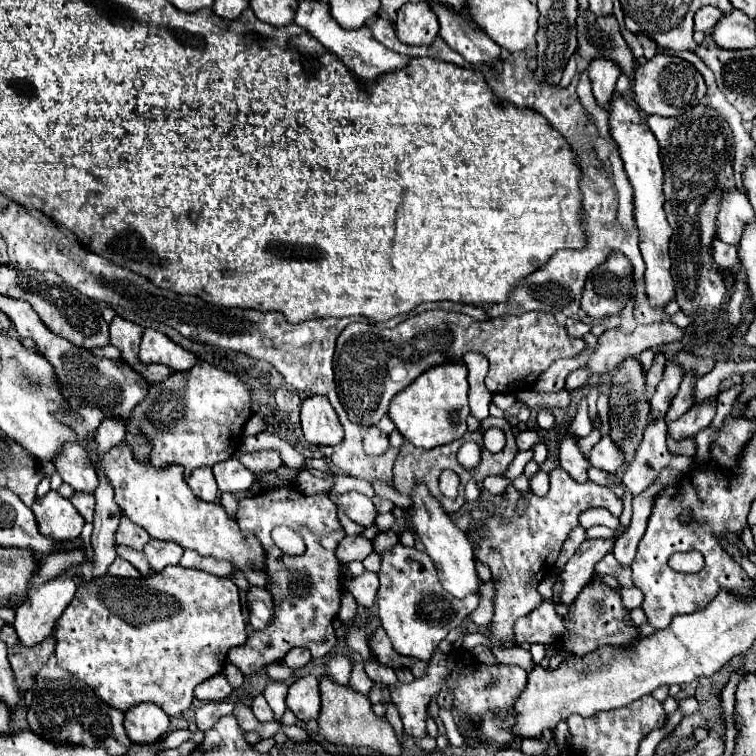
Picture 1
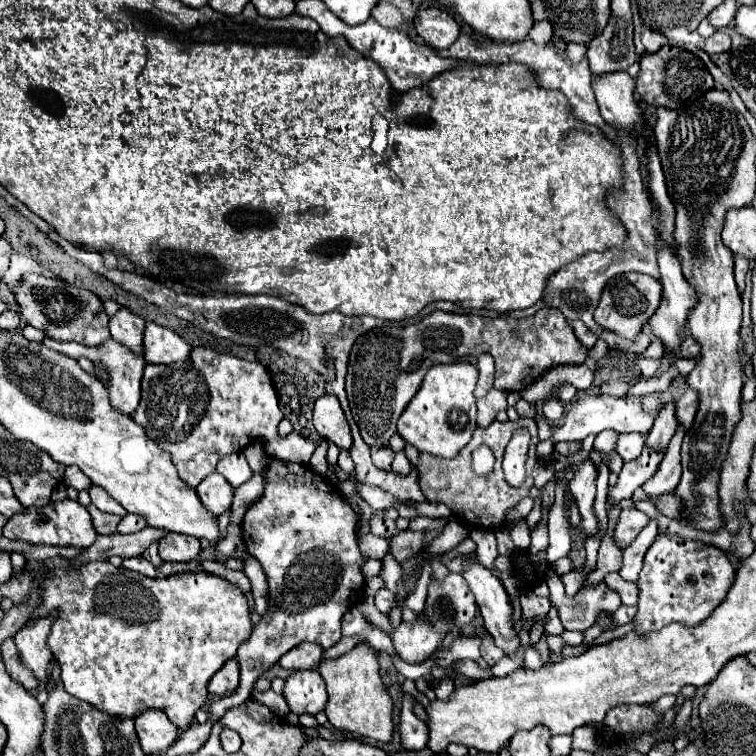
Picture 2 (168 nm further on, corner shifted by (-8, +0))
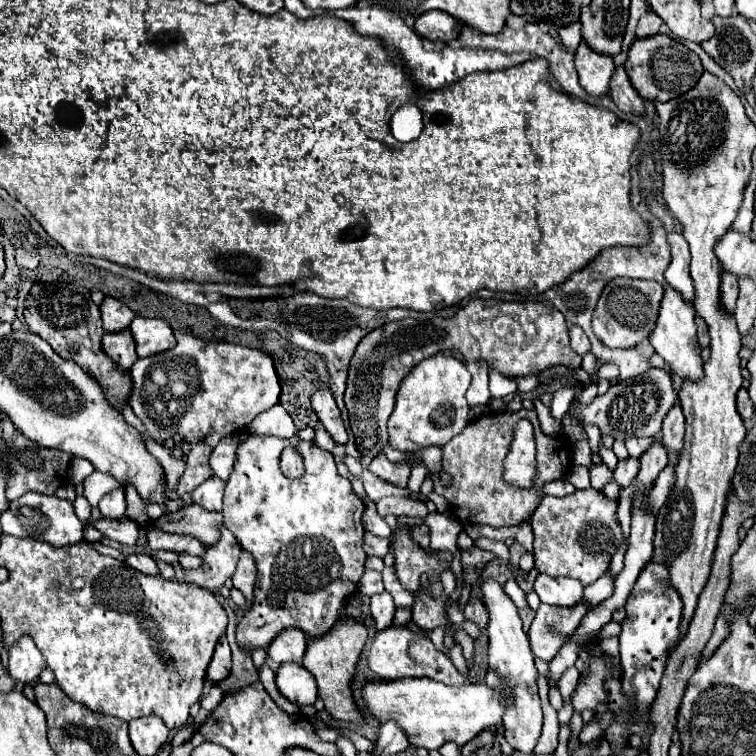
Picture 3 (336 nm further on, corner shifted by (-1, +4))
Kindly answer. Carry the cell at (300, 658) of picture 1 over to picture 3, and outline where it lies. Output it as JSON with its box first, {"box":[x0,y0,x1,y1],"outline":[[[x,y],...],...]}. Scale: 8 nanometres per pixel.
{"box":[267,629,307,663],"outline":[[[285,629],[285,633],[281,633],[273,641],[271,649],[267,649],[267,655],[275,663],[285,663],[285,661],[301,663],[305,649],[307,649],[307,635],[299,633],[299,629]]]}

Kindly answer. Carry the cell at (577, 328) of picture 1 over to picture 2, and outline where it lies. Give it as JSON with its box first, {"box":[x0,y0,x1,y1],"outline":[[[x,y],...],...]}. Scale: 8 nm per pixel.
{"box":[572,321,596,349],"outline":[[[574,321],[574,323],[572,323],[572,329],[574,329],[578,341],[580,341],[586,349],[592,349],[592,347],[594,347],[596,337],[594,337],[594,333],[592,333],[592,331],[582,323],[582,321]]]}

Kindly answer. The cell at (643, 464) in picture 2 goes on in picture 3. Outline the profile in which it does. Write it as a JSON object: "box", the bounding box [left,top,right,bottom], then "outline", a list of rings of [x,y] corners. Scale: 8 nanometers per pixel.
{"box":[613,457,641,487],"outline":[[[635,457],[621,459],[621,461],[617,463],[615,471],[613,471],[613,473],[615,473],[615,481],[617,481],[621,487],[631,485],[633,479],[637,477],[637,473],[639,473],[639,467],[641,467],[641,463],[639,463],[639,459],[635,459]]]}

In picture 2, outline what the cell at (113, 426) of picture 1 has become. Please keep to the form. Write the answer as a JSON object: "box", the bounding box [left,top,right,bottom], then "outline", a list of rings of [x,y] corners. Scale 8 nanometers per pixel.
{"box":[44,337,146,415],"outline":[[[46,337],[44,345],[50,347],[50,349],[56,349],[60,353],[66,353],[66,355],[70,355],[74,359],[88,357],[92,363],[98,363],[98,365],[106,367],[106,371],[110,375],[108,391],[110,391],[112,405],[118,411],[126,413],[126,415],[134,415],[134,409],[138,407],[138,401],[140,401],[140,379],[142,379],[142,373],[144,373],[144,367],[146,367],[146,359],[142,355],[136,355],[134,351],[124,347],[122,343],[116,343],[114,339],[108,339],[106,343],[102,343],[98,347],[84,347],[84,345],[78,345],[78,343],[60,343],[60,341],[54,341],[54,339]]]}

